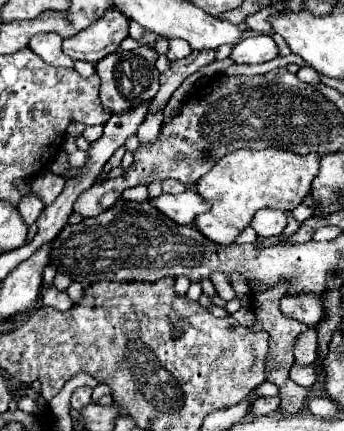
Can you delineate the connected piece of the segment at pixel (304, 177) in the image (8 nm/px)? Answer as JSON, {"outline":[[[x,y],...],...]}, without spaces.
{"outline":[[[277,148],[237,150],[223,156],[213,170],[197,182],[197,192],[211,204],[211,210],[197,216],[193,226],[215,244],[233,244],[239,232],[251,224],[257,210],[277,208],[289,212],[297,208],[311,190],[311,182],[319,172],[319,160],[317,154],[299,156]]]}

